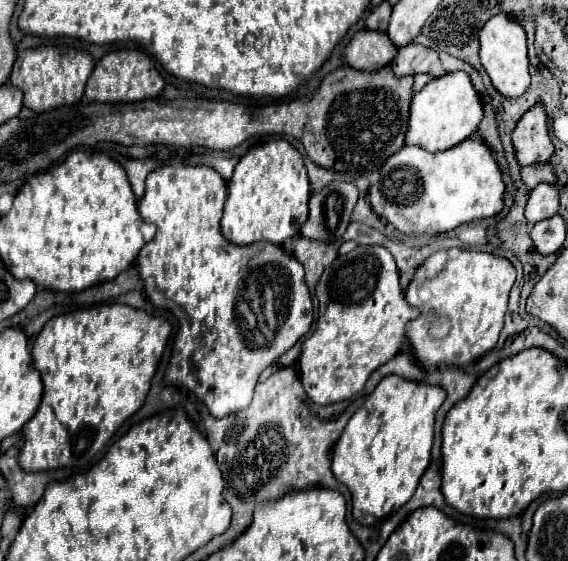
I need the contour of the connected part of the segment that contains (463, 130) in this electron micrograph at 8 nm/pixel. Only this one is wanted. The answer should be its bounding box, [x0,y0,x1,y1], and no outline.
[407,73,483,151]

